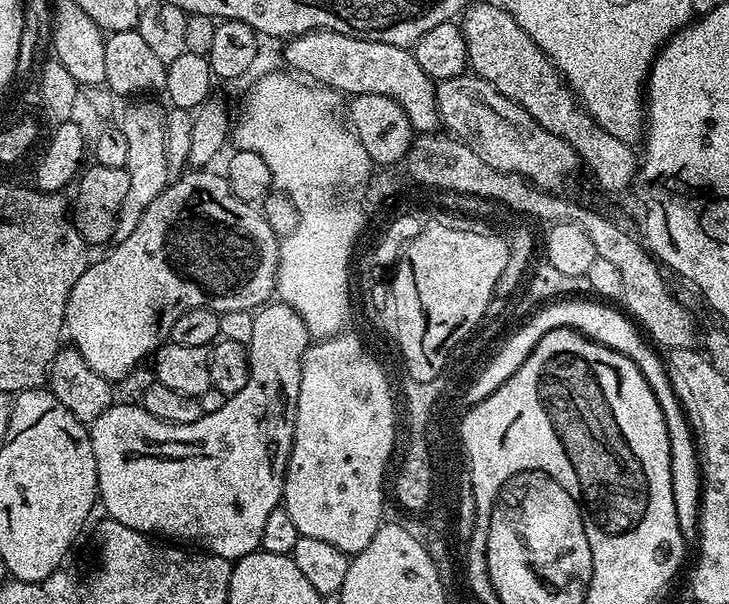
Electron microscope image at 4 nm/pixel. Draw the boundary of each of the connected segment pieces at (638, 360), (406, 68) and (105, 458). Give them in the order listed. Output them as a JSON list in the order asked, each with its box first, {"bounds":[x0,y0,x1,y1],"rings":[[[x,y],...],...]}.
[{"bounds":[476,298,703,542],"rings":[[[557,298],[545,303],[539,307],[540,316],[532,320],[523,332],[516,333],[516,336],[512,337],[512,340],[505,345],[504,351],[496,356],[487,372],[484,372],[480,381],[477,381],[476,386],[481,395],[493,392],[502,382],[506,382],[506,378],[514,374],[514,370],[518,370],[518,366],[522,366],[522,362],[526,362],[526,358],[530,358],[534,346],[538,346],[538,342],[542,342],[542,338],[555,328],[572,328],[575,332],[587,336],[589,340],[605,344],[618,354],[626,354],[626,358],[630,358],[630,362],[634,362],[634,366],[642,370],[642,378],[646,378],[650,390],[654,390],[654,398],[658,398],[658,406],[662,406],[662,418],[666,418],[666,430],[670,438],[670,486],[673,491],[675,514],[684,540],[692,542],[697,539],[699,533],[700,497],[703,495],[700,454],[696,451],[696,438],[692,434],[691,426],[688,425],[684,407],[674,394],[672,379],[668,376],[661,353],[649,343],[645,333],[619,307],[617,308],[596,298]]]},{"bounds":[284,32,441,134],"rings":[[[307,32],[301,36],[293,36],[284,48],[284,60],[293,73],[304,78],[311,78],[321,86],[327,86],[337,93],[360,96],[366,94],[382,94],[398,101],[410,118],[413,129],[420,134],[432,134],[441,127],[440,111],[436,105],[436,84],[428,77],[426,70],[418,66],[415,55],[408,48],[399,48],[386,42],[363,40],[357,36],[343,36],[337,32]]]},{"bounds":[90,302,310,561],"rings":[[[269,302],[259,309],[254,315],[254,334],[246,345],[248,349],[248,381],[238,394],[228,398],[226,406],[222,410],[205,412],[198,422],[186,422],[175,424],[166,422],[162,418],[154,418],[139,403],[119,404],[113,403],[97,420],[90,426],[92,433],[92,445],[94,446],[94,462],[98,470],[98,500],[109,517],[122,526],[130,526],[130,530],[138,530],[145,534],[155,534],[160,538],[167,538],[172,542],[188,542],[193,540],[193,545],[203,546],[207,551],[213,552],[230,561],[241,560],[246,554],[257,551],[260,548],[262,529],[266,526],[266,518],[270,518],[270,510],[281,507],[284,499],[284,475],[290,462],[292,453],[292,439],[294,438],[294,426],[296,425],[296,407],[298,406],[298,390],[302,382],[302,366],[304,354],[310,347],[308,327],[304,319],[298,315],[288,304]]]}]

